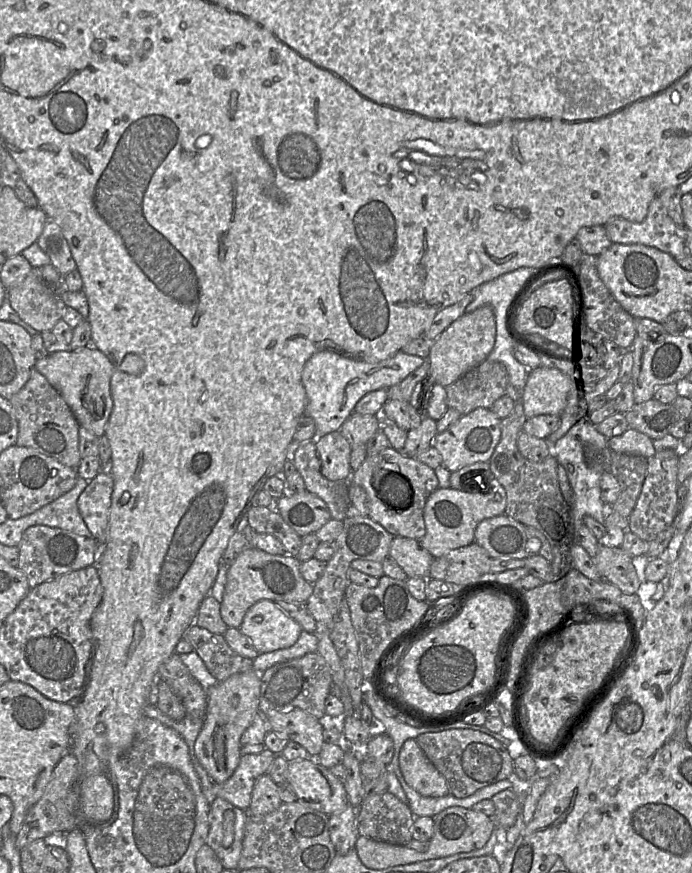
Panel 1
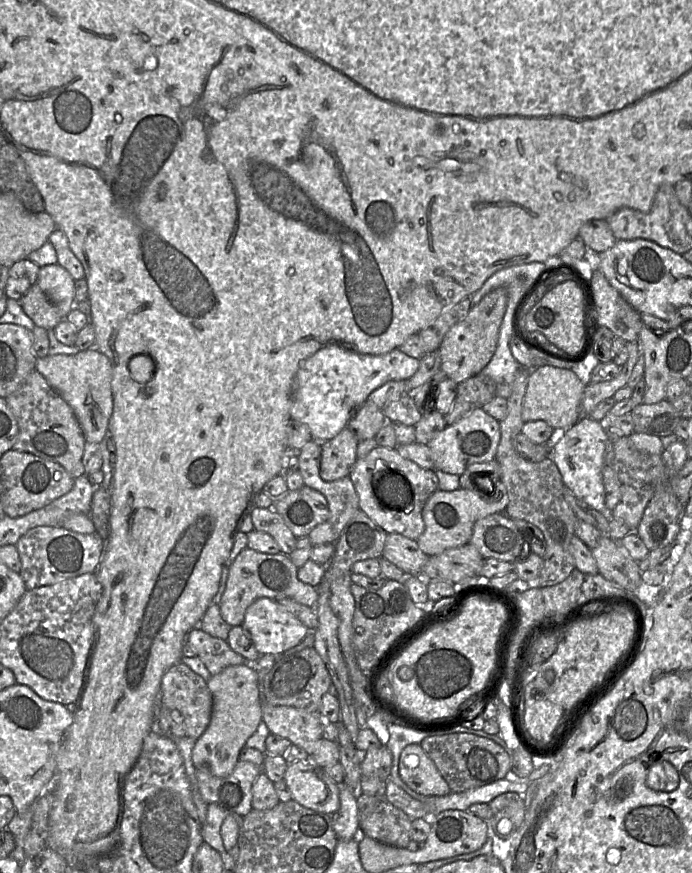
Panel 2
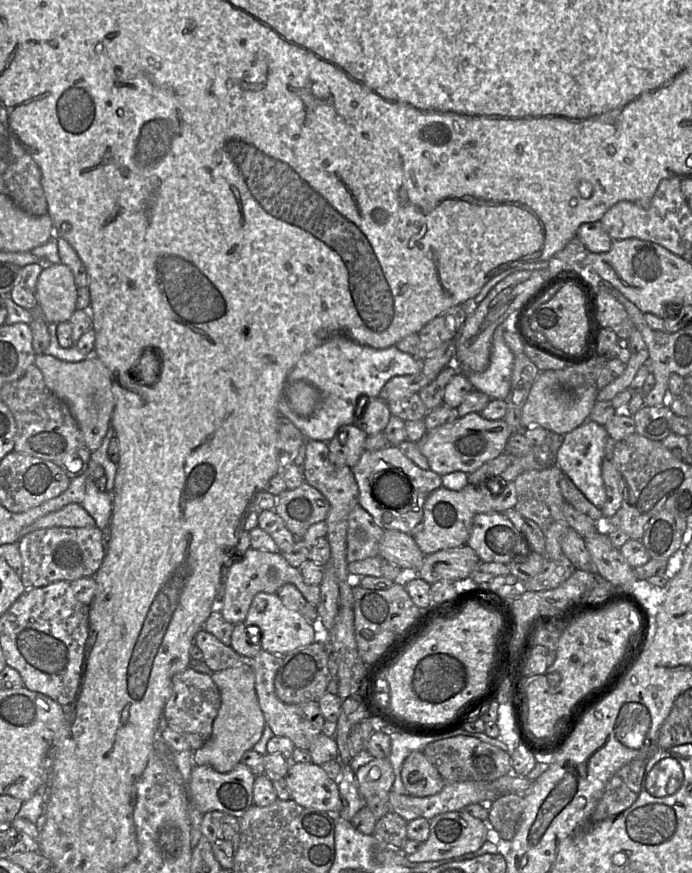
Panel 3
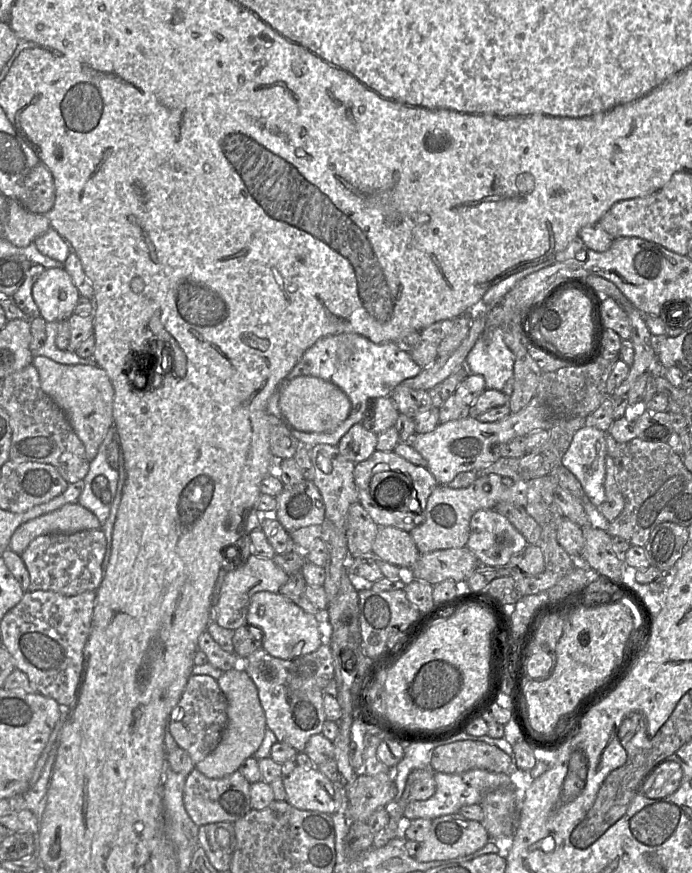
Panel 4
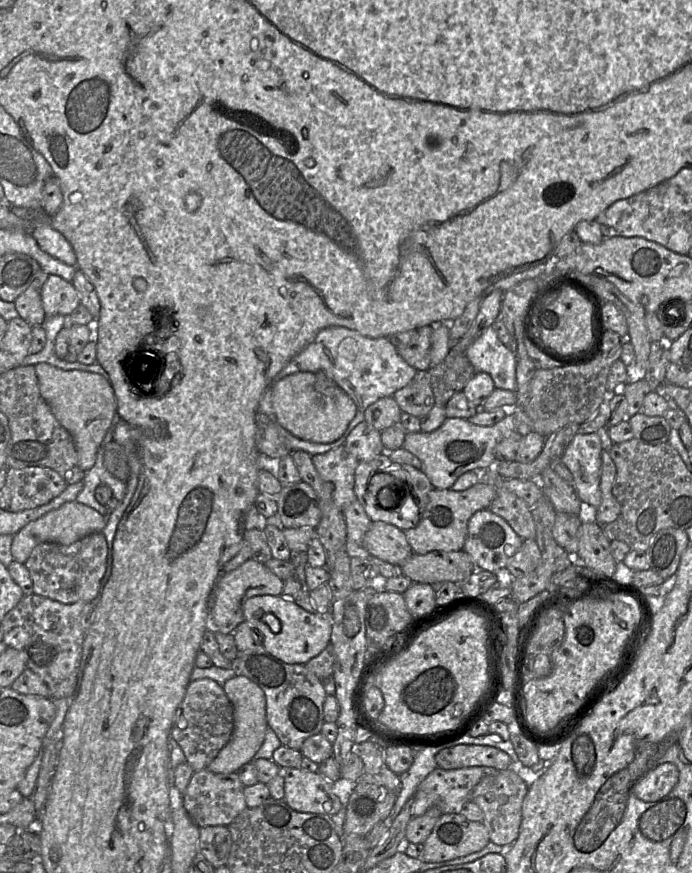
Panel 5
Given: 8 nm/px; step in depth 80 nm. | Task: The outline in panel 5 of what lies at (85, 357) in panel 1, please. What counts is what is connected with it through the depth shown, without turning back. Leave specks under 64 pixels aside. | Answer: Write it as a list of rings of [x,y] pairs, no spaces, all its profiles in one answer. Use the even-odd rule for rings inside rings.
[[[47,363],[35,365],[40,395],[48,404],[57,421],[71,435],[78,453],[79,466],[87,472],[116,411],[116,397],[110,381],[103,375],[83,370],[64,370]]]

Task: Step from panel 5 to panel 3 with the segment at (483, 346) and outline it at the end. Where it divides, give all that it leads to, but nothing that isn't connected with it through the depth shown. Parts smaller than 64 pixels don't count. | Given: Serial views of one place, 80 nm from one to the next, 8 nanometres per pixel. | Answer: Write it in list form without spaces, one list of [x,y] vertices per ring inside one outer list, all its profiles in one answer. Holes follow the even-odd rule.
[[[515,313],[509,315],[494,332],[490,363],[481,373],[464,374],[472,383],[474,390],[487,394],[491,399],[506,400],[511,388],[511,376],[515,355],[504,340],[506,330],[511,329]]]

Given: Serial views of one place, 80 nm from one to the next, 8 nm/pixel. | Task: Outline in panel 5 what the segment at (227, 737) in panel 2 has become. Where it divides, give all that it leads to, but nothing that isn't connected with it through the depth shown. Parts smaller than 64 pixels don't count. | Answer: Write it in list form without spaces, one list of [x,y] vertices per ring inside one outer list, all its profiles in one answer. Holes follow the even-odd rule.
[[[241,674],[227,680],[222,688],[233,706],[234,729],[231,739],[208,765],[207,770],[216,774],[230,774],[237,772],[243,765],[252,762],[254,755],[264,742],[268,727],[266,699],[263,690]]]

